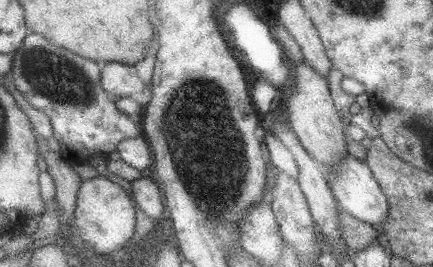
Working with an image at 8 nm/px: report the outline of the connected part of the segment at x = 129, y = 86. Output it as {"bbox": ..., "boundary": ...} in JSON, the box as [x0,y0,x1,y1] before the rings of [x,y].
{"bbox":[101,62,144,100],"boundary":[[[109,62],[101,65],[101,84],[113,100],[144,90],[134,65]]]}

